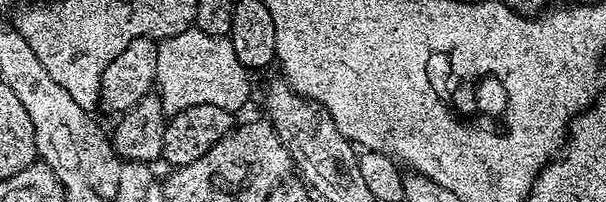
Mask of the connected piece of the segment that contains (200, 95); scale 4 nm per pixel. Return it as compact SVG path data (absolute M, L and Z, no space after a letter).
M189 27L173 37L163 38L158 45L155 88L165 114L171 115L202 103L239 111L247 103L248 93L244 89L232 89L232 69L234 58L231 40L211 37L195 27Z

